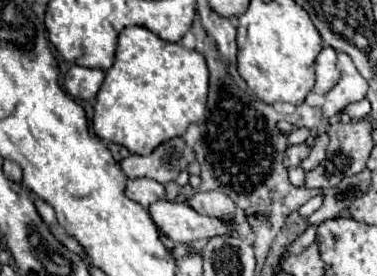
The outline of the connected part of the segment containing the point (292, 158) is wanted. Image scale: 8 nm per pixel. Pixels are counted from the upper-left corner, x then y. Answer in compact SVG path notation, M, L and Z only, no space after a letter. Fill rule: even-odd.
M305 143L301 145L295 145L295 147L289 147L287 153L285 153L285 165L287 167L297 167L301 165L301 161L309 155L309 147Z

